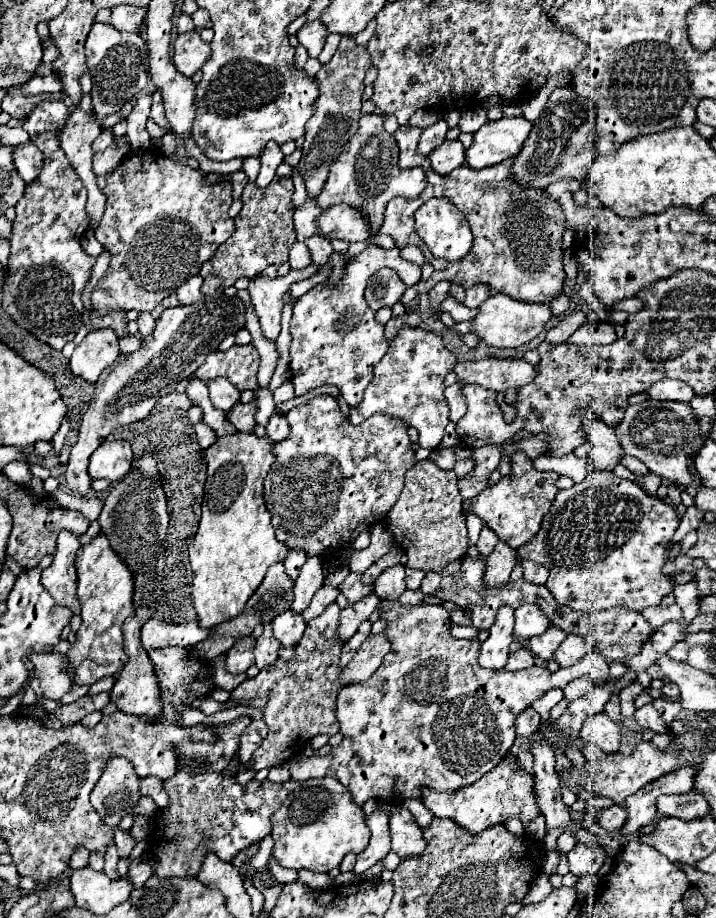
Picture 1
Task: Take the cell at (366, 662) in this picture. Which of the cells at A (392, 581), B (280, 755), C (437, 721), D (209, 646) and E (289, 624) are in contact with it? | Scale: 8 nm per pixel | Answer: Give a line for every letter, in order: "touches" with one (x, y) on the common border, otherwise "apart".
A: apart
B: touches (340, 676)
C: touches (379, 664)
D: apart
E: apart

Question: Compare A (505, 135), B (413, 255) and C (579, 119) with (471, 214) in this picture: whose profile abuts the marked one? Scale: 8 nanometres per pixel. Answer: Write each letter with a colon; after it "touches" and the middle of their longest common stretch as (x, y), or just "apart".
A: touches (486, 167)
B: touches (417, 247)
C: touches (518, 183)

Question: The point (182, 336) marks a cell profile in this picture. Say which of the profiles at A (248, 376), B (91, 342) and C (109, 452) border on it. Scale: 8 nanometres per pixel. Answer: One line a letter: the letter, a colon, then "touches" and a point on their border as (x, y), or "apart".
A: touches (204, 361)
B: touches (105, 368)
C: touches (89, 460)

